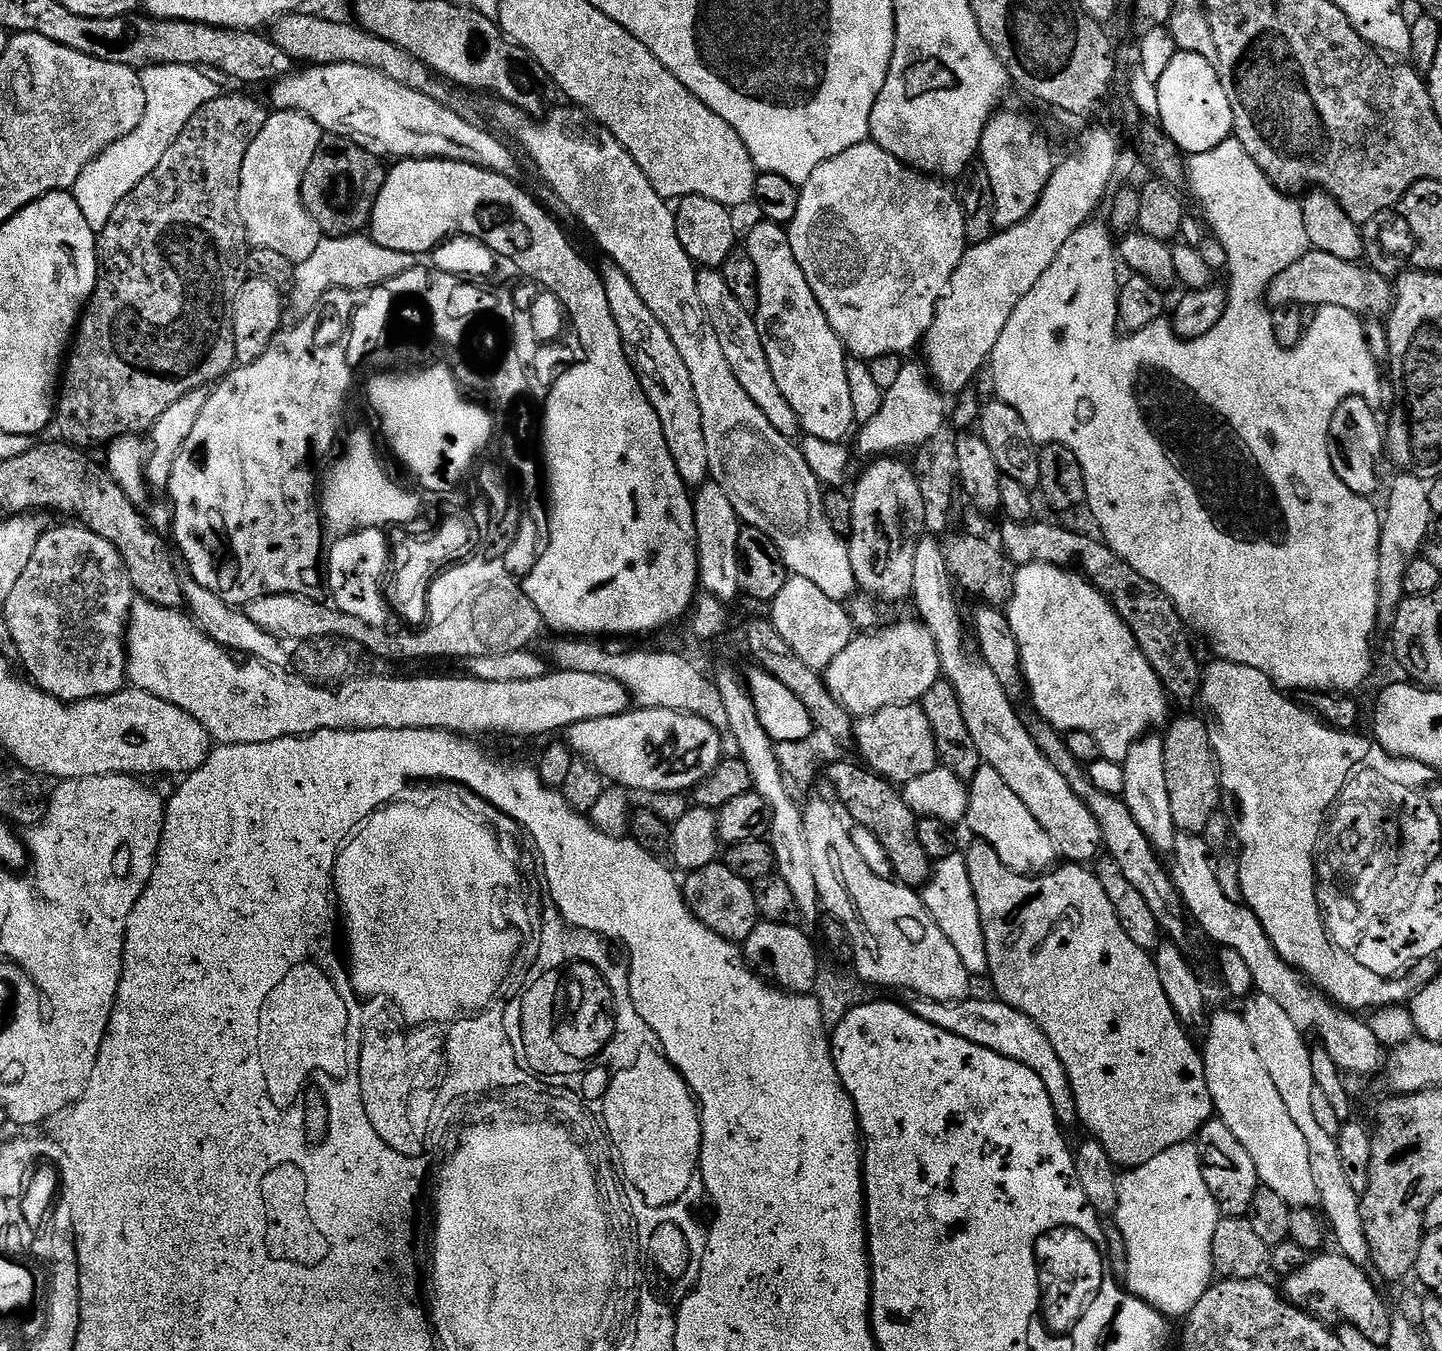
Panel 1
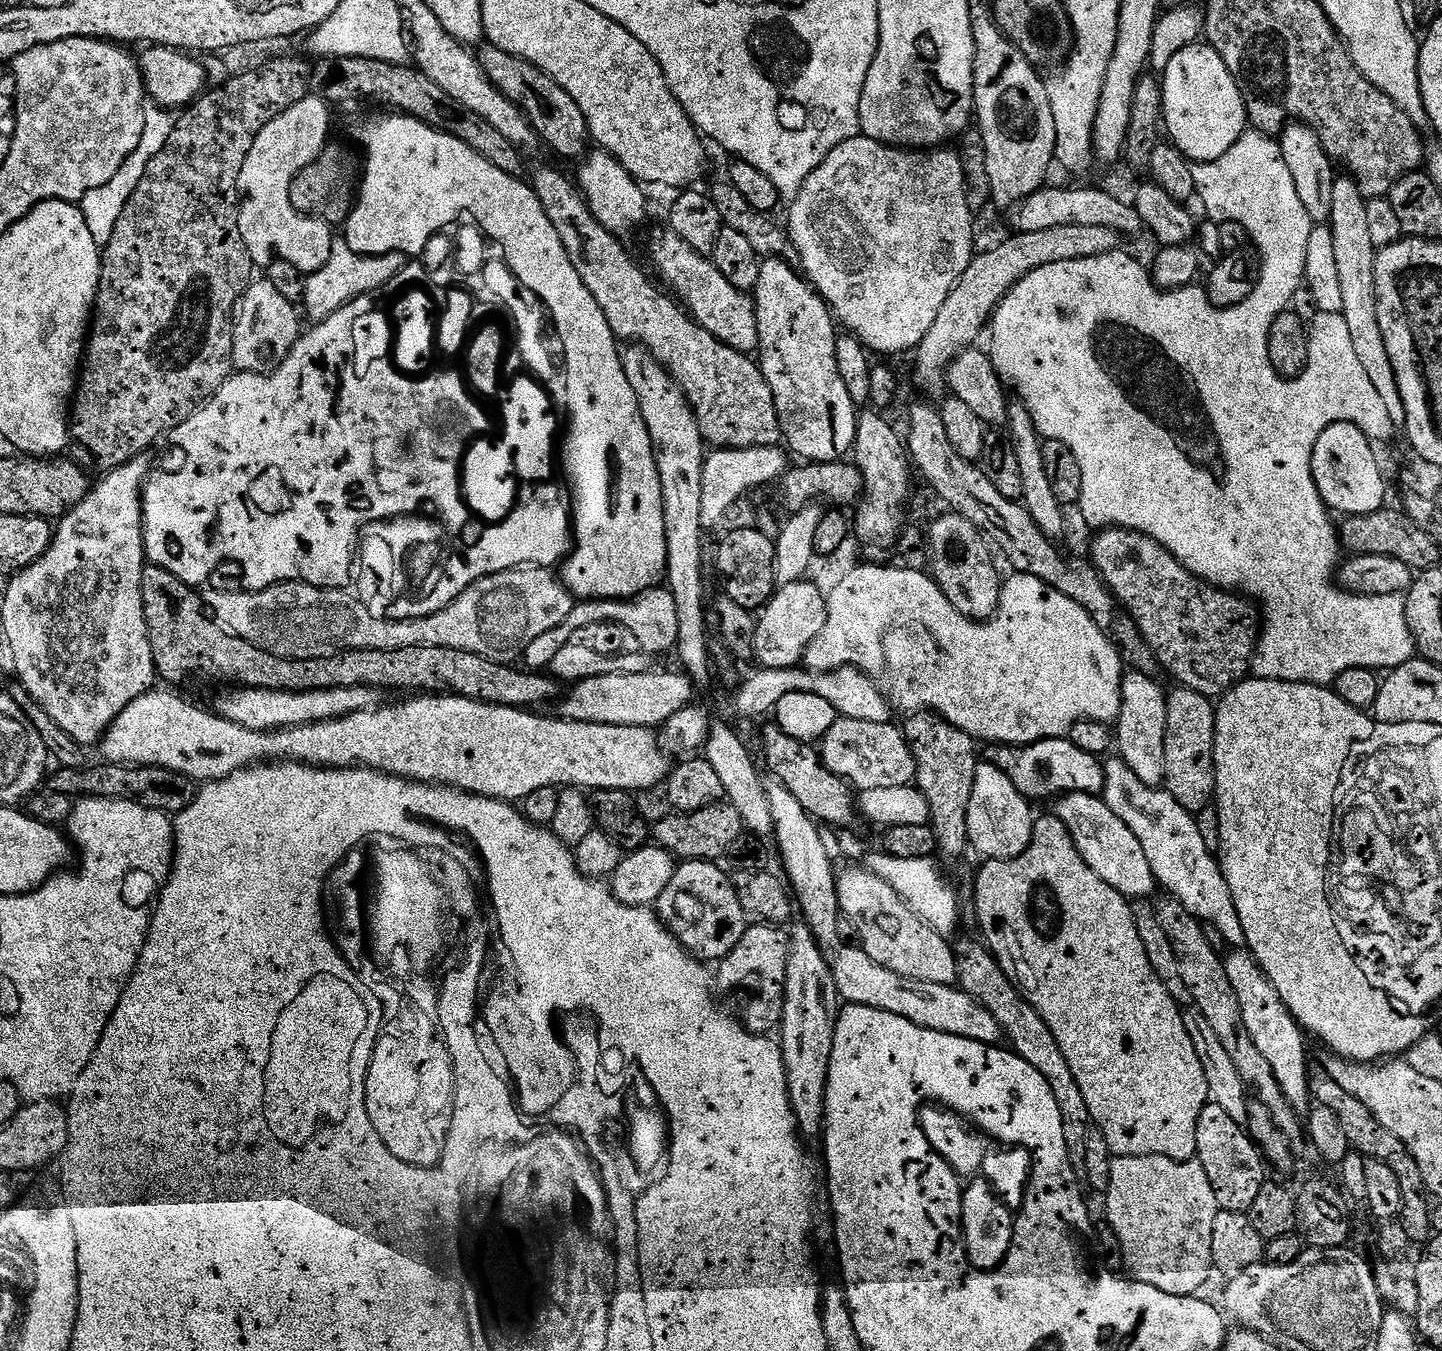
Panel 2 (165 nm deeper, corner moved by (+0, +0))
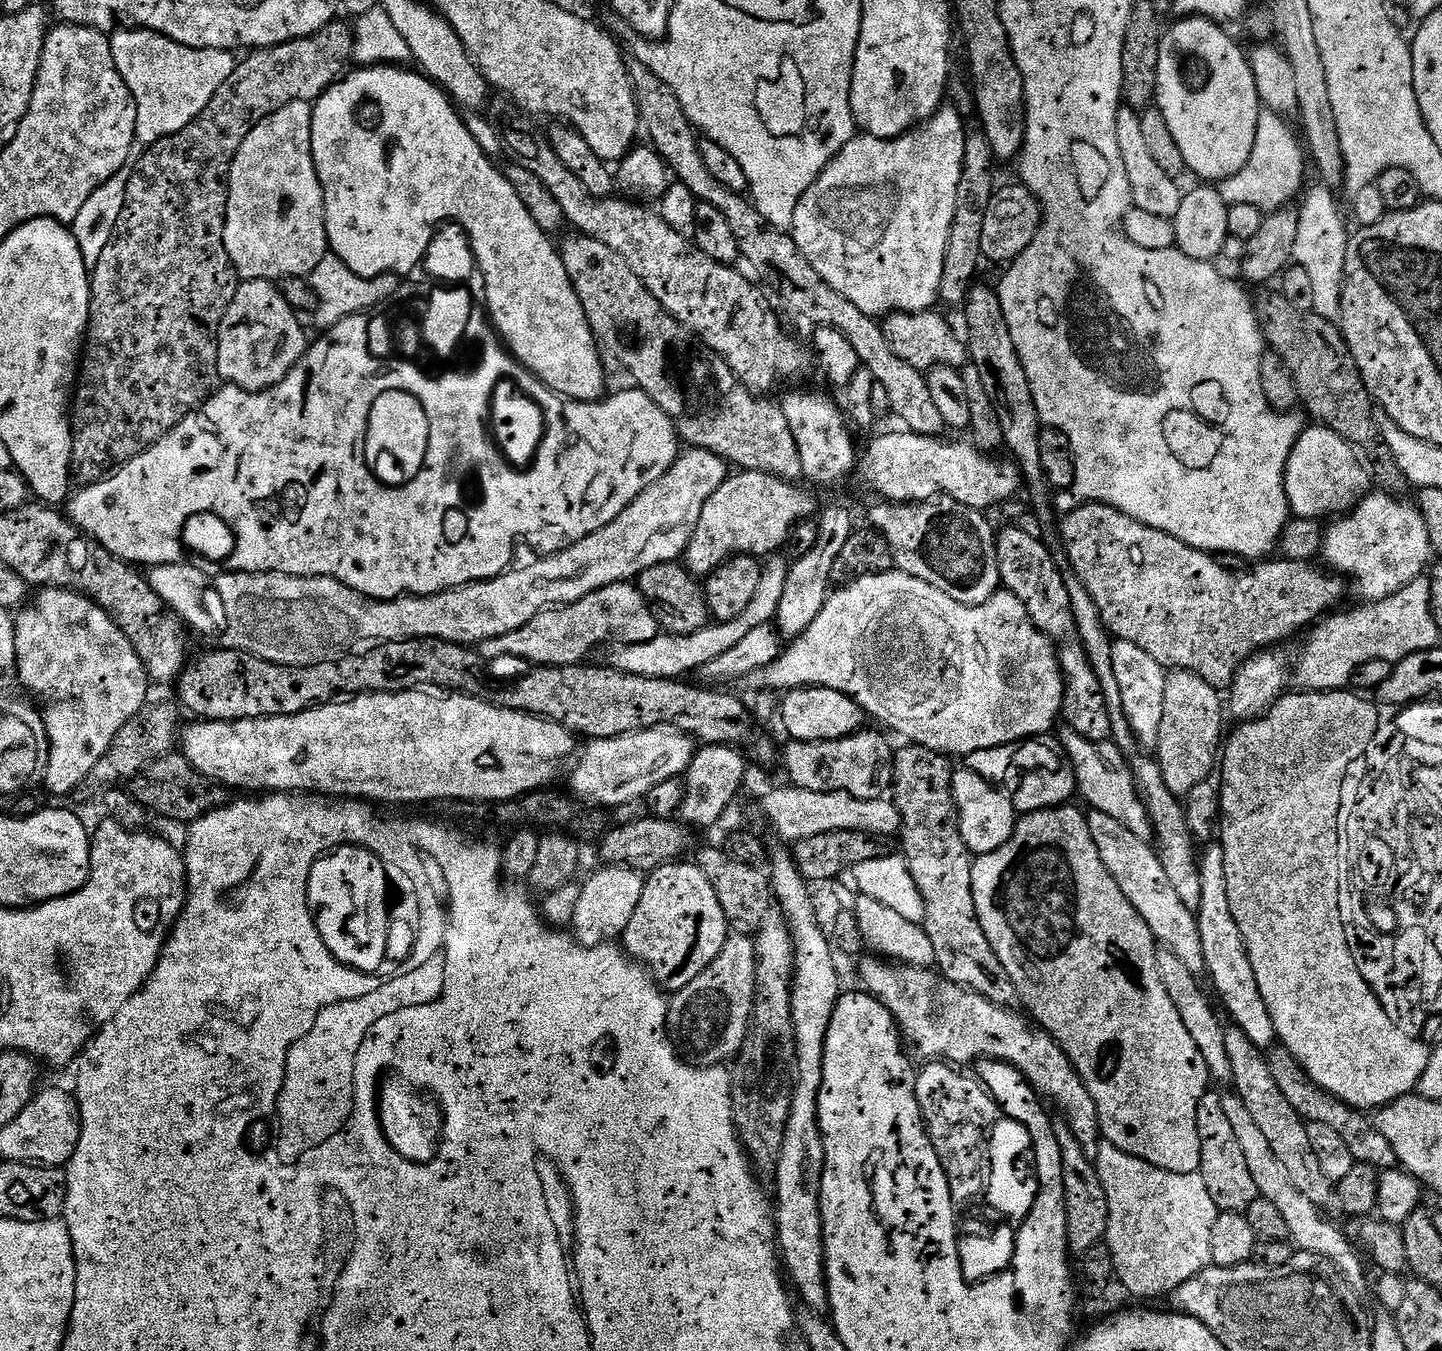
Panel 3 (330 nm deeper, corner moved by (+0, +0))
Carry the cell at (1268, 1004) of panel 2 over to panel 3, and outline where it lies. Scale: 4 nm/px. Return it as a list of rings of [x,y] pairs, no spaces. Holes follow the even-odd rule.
[[[1212,842],[1203,849],[1199,857],[1202,900],[1198,913],[1200,933],[1202,934],[1202,952],[1206,958],[1206,976],[1212,979],[1216,987],[1215,995],[1220,995],[1219,1003],[1224,1003],[1223,1011],[1232,1015],[1231,1023],[1240,1027],[1248,1035],[1250,1042],[1254,1042],[1261,1050],[1268,1050],[1277,1043],[1274,1018],[1270,1018],[1270,1010],[1266,1010],[1266,1002],[1262,1002],[1262,990],[1258,990],[1258,978],[1254,978],[1254,966],[1250,966],[1248,951],[1244,945],[1242,934],[1238,930],[1238,922],[1234,922],[1234,913],[1230,910],[1230,894],[1226,894],[1226,862],[1224,861],[1224,847],[1219,842]]]

